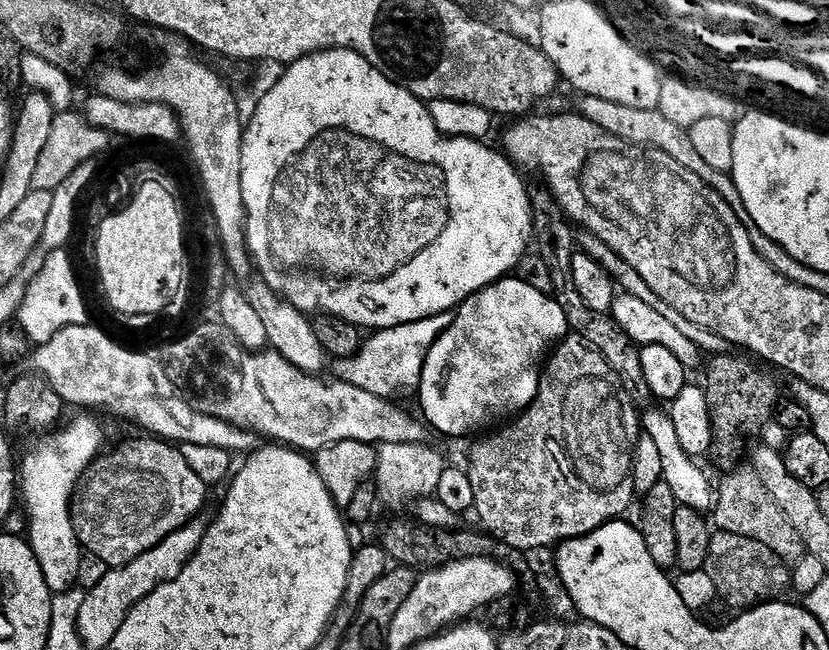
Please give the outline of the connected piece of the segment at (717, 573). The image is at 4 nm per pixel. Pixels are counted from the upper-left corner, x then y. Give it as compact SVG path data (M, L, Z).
M719 530L713 531L708 545L706 571L713 579L719 599L733 604L736 610L747 610L757 604L775 601L793 583L789 565L770 550L749 536L739 536Z

